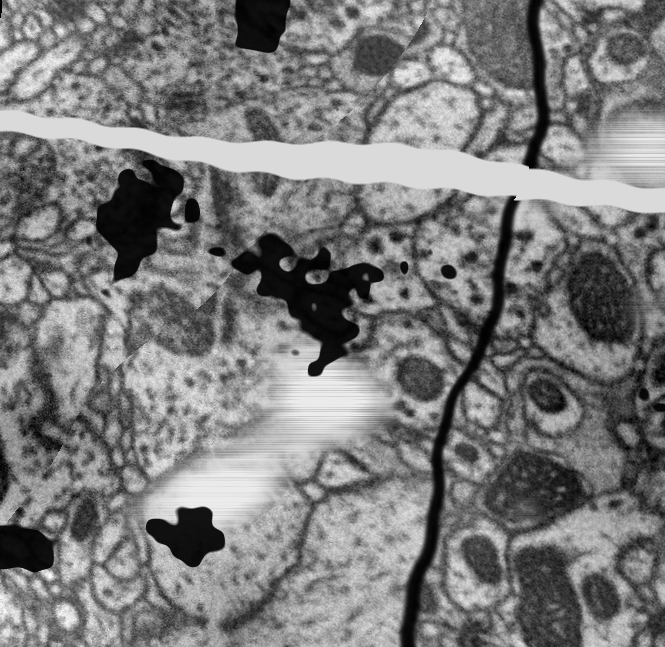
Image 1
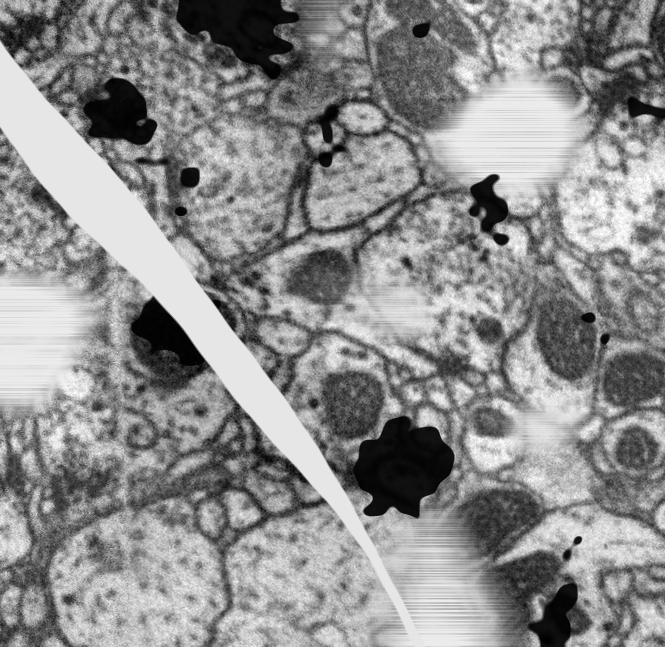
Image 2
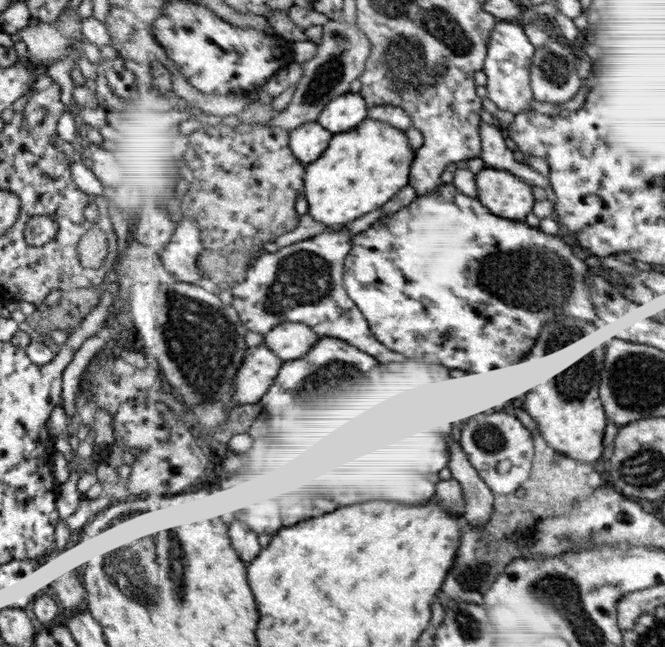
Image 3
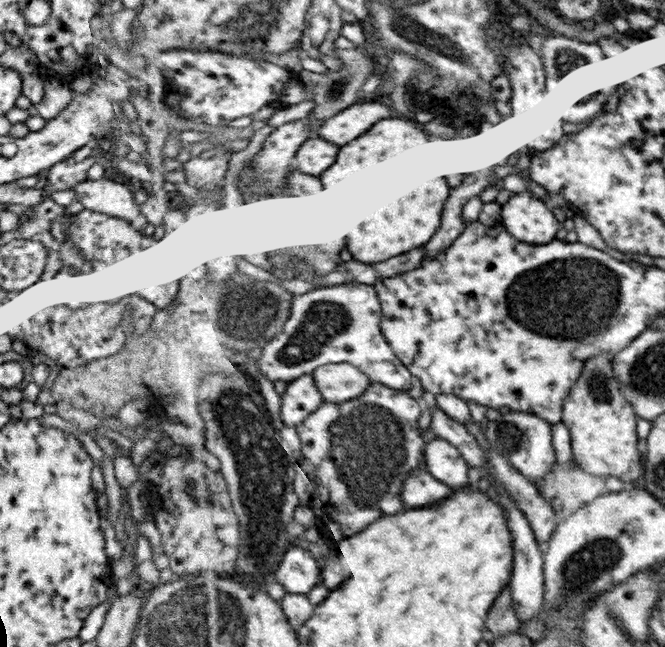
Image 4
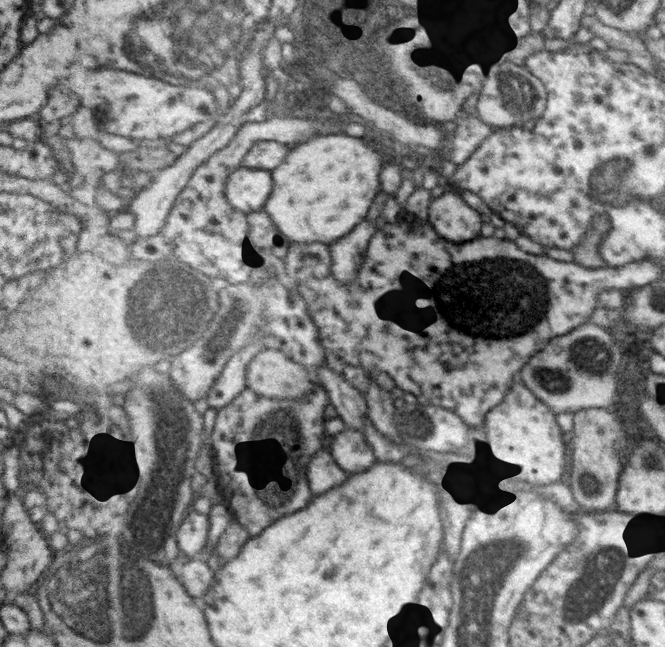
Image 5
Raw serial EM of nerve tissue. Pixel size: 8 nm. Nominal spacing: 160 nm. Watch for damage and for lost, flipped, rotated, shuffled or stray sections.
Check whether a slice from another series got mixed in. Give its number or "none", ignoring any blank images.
none

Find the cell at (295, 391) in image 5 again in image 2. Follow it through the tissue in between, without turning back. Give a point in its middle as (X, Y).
(288, 340)

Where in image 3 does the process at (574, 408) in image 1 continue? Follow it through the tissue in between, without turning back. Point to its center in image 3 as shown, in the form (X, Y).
(501, 447)

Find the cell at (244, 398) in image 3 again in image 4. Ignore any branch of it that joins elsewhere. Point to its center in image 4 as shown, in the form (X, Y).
(302, 397)

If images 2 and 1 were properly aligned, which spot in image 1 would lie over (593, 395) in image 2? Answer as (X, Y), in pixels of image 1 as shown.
(637, 370)

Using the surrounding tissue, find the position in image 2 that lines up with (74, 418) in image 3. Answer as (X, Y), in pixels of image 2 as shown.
(43, 432)

